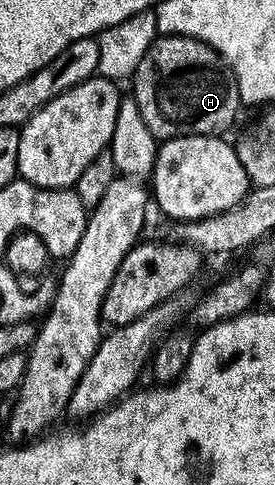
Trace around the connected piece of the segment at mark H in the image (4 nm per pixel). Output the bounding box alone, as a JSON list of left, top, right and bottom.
[133,37,241,142]

